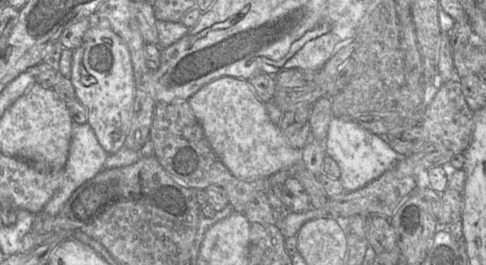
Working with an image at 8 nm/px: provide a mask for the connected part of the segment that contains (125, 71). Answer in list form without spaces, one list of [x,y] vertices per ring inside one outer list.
[[[94,21],[82,44],[73,51],[71,83],[76,99],[85,107],[87,123],[108,155],[123,146],[132,123],[135,82],[130,52],[125,41],[112,30]]]

